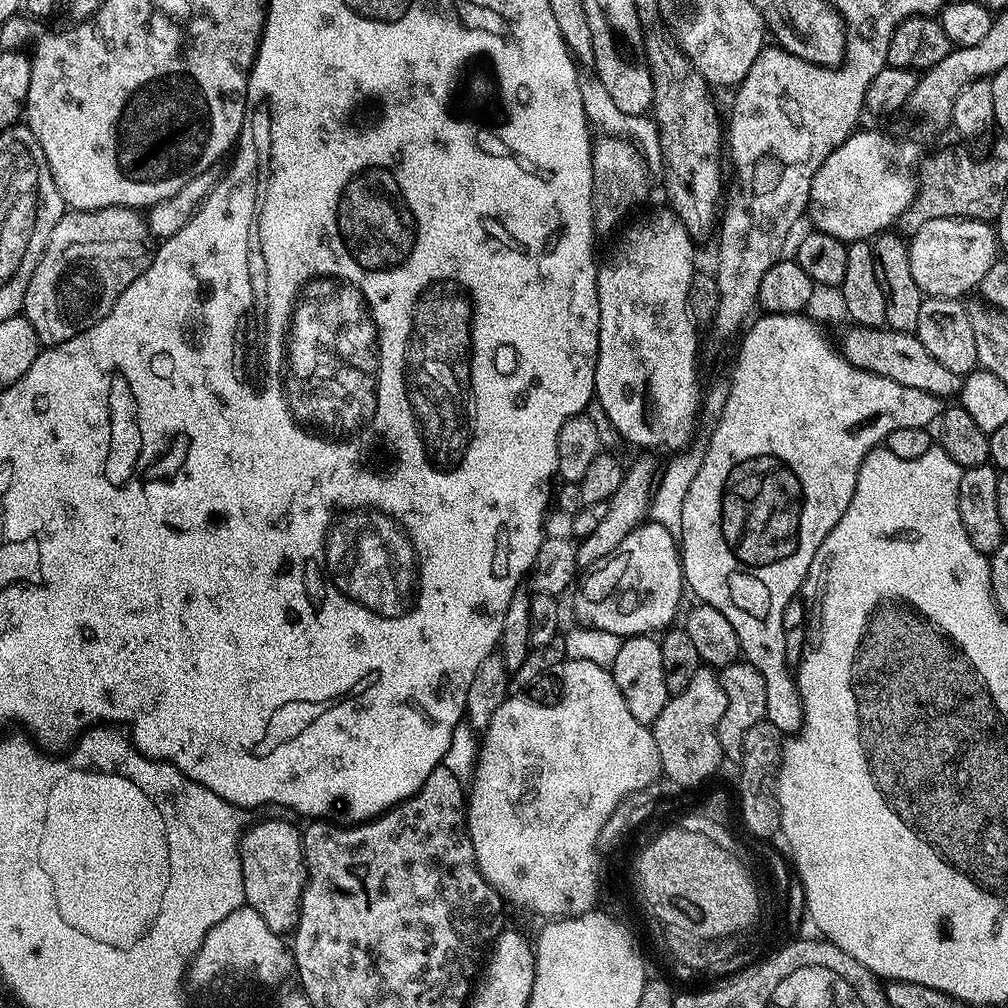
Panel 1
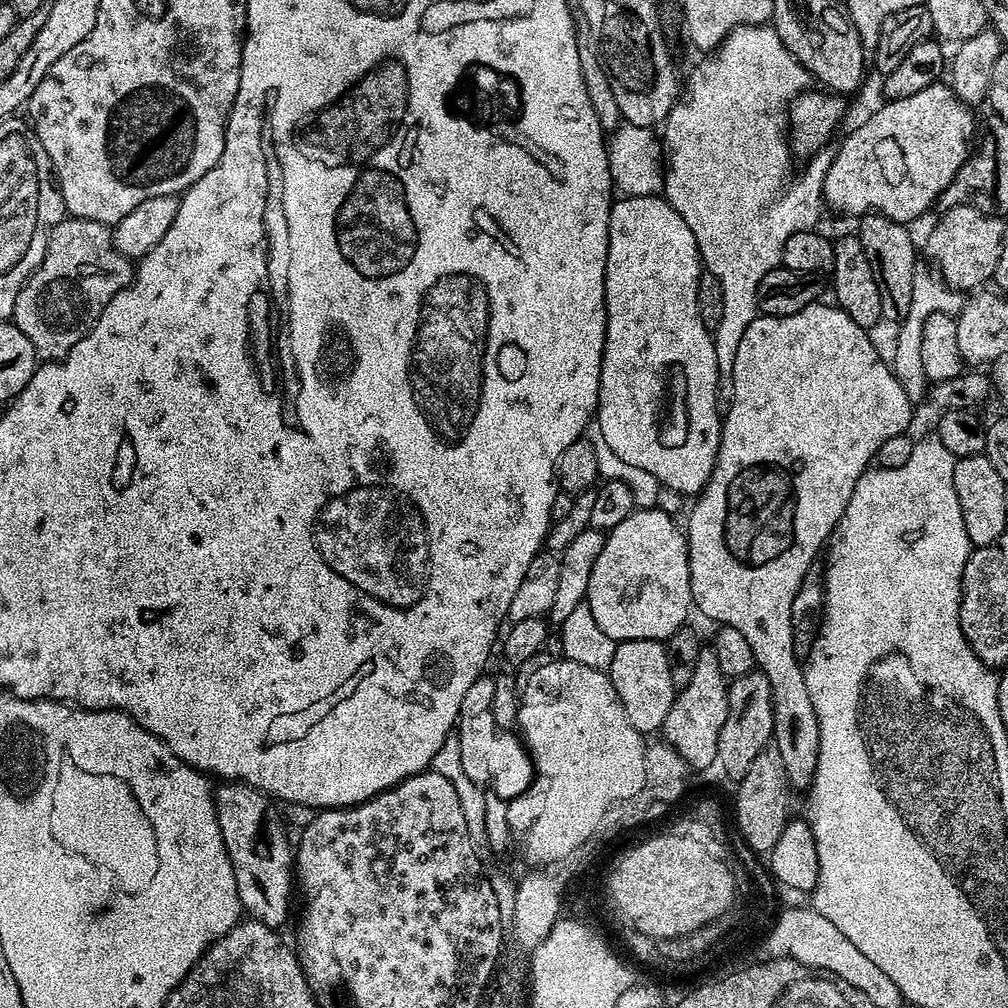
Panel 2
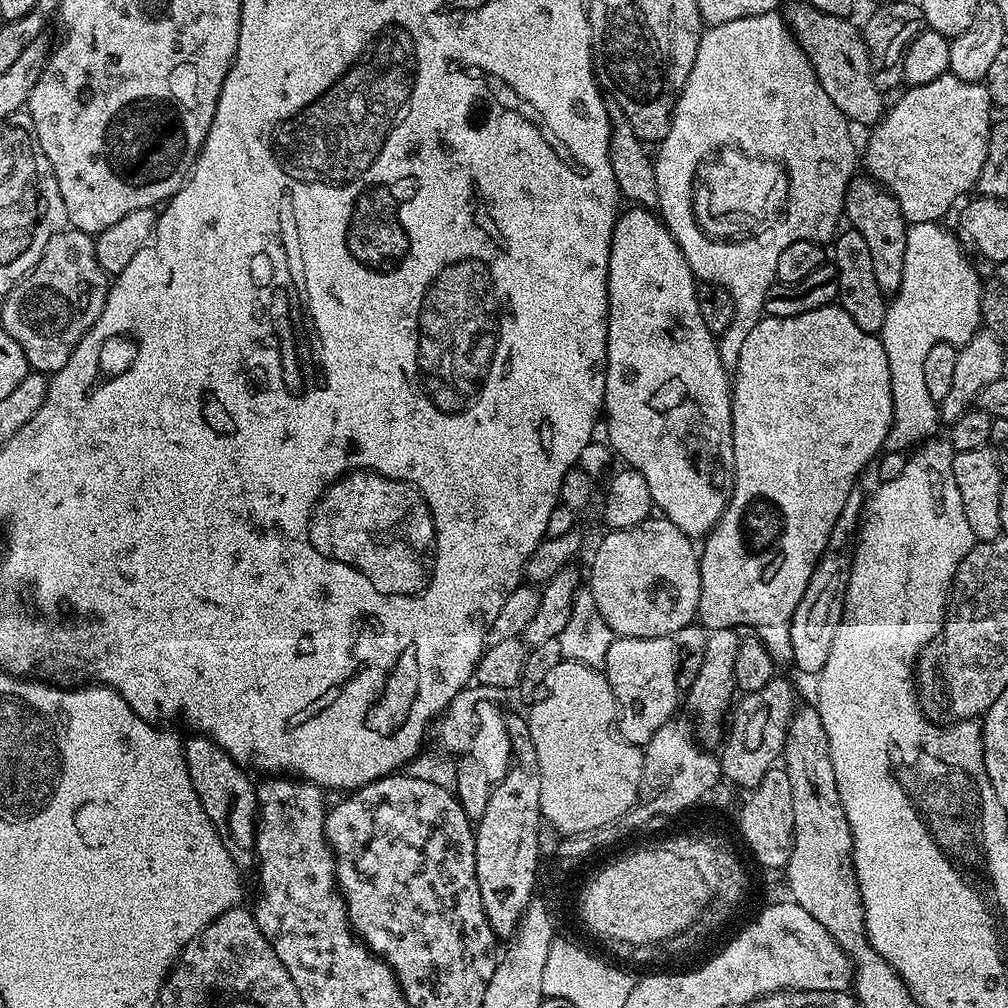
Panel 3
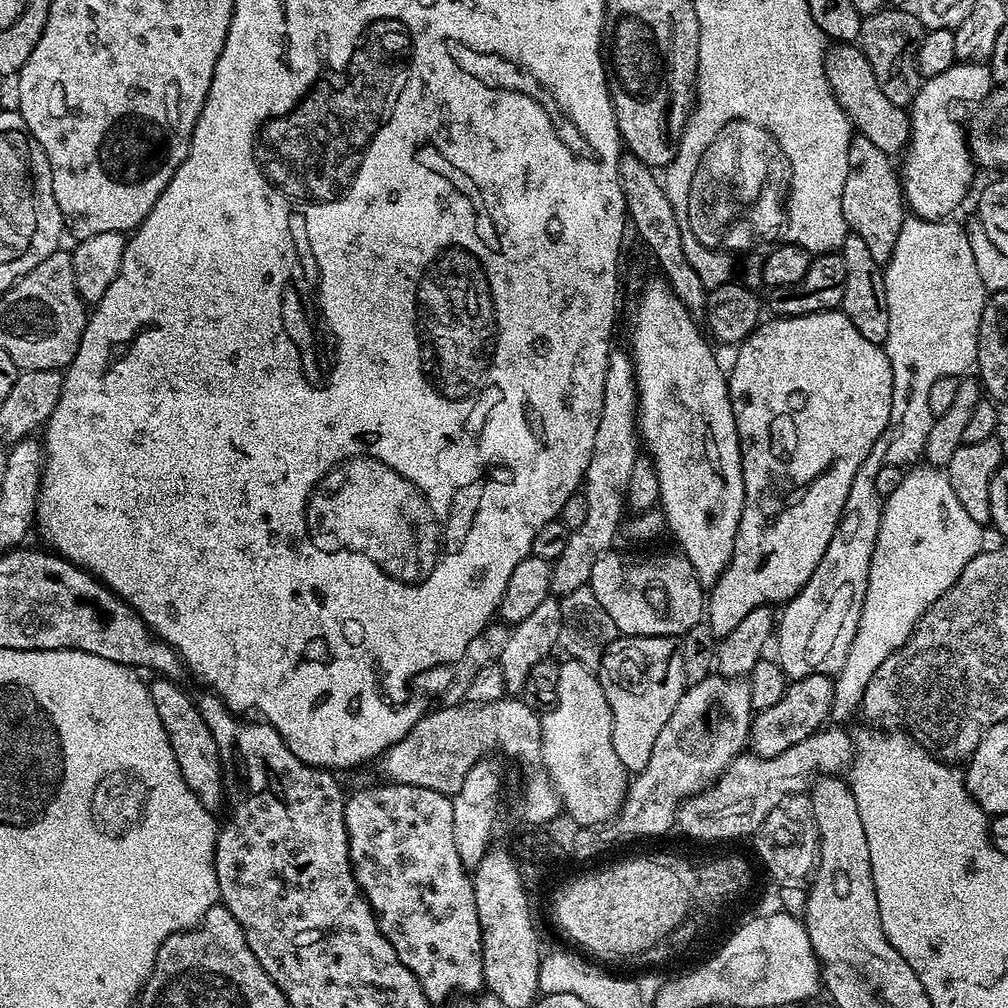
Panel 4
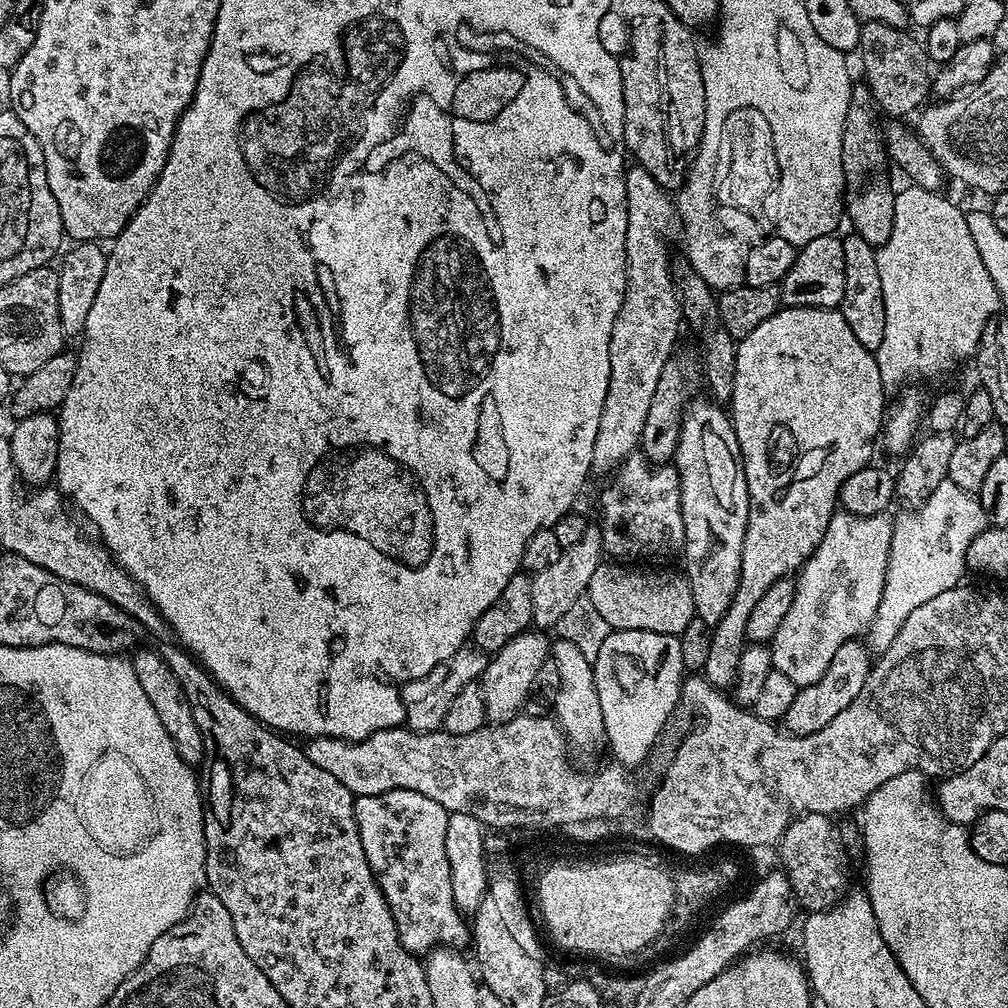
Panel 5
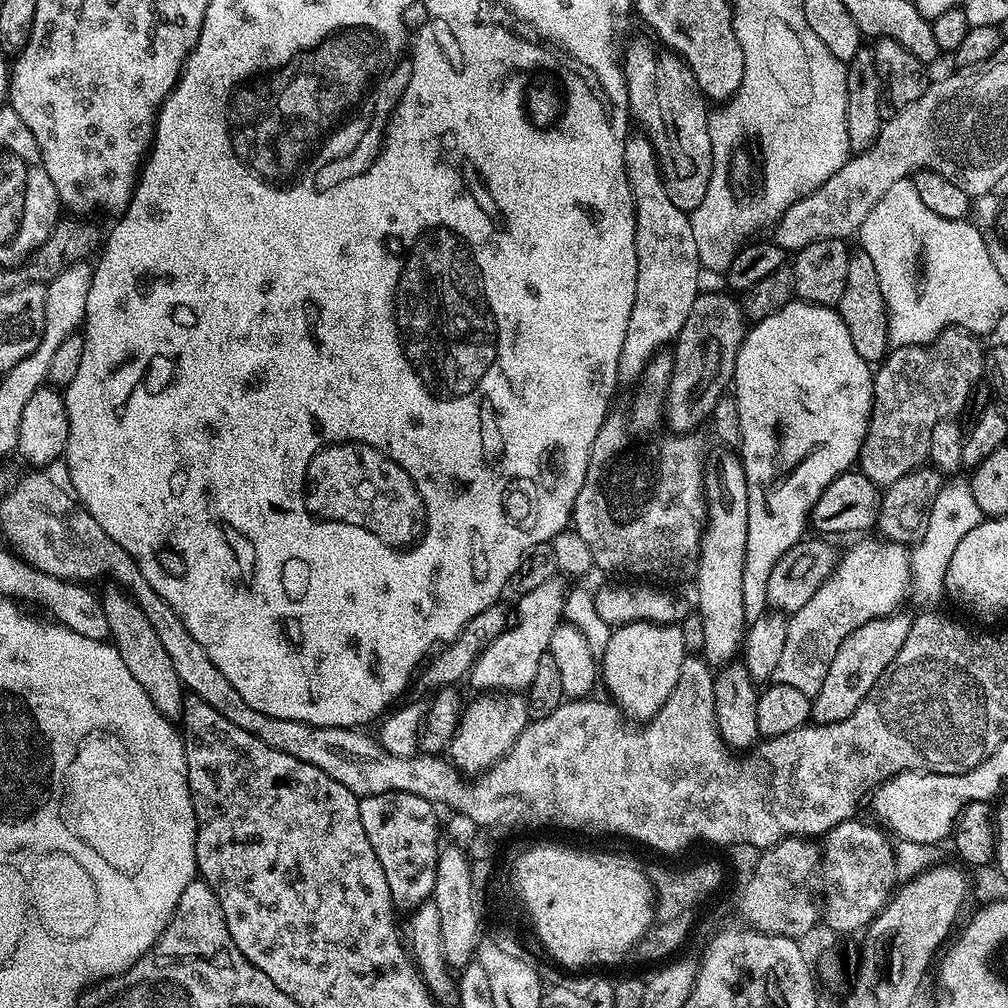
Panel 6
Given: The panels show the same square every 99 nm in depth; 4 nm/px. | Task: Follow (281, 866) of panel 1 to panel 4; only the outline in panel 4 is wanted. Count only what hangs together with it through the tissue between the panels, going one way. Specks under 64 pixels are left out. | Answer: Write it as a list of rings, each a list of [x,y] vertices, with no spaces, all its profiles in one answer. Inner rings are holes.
[[[167,678],[151,681],[150,691],[154,698],[154,706],[158,710],[158,718],[162,718],[162,730],[166,730],[166,738],[170,738],[178,770],[182,770],[182,778],[186,778],[186,786],[194,790],[202,806],[216,810],[216,807],[219,804],[221,807],[226,800],[226,777],[224,766],[220,763],[218,742],[214,742],[214,734],[210,734],[210,726],[206,726],[196,700],[188,697],[180,687],[177,681]]]

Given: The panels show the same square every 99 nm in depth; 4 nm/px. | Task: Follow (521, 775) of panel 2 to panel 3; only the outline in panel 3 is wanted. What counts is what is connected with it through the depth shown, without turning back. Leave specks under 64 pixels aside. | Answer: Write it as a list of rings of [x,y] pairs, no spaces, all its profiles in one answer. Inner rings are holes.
[[[485,702],[476,707],[476,729],[468,751],[459,757],[456,765],[457,786],[454,795],[468,819],[477,822],[482,818],[486,802],[491,792],[506,778],[508,769],[513,765],[510,735],[506,730],[504,712],[493,702]]]

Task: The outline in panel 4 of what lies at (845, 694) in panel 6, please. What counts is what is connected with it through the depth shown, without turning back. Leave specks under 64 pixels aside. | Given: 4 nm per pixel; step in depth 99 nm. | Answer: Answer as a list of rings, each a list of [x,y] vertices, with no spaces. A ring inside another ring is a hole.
[[[813,674],[801,680],[789,683],[786,694],[774,702],[774,706],[766,706],[766,710],[756,712],[752,717],[752,729],[748,731],[748,744],[757,756],[777,756],[782,750],[790,750],[790,746],[798,746],[806,738],[810,738],[829,723],[832,716],[833,677]]]

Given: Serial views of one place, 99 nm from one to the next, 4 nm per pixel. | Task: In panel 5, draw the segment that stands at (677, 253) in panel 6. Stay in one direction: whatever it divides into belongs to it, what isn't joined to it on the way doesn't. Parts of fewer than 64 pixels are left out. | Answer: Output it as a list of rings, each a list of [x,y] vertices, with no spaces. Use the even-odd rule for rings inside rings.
[[[632,166],[624,173],[626,182],[626,290],[618,318],[610,334],[610,382],[606,386],[606,402],[602,406],[602,418],[598,422],[598,438],[594,438],[592,472],[611,473],[627,456],[637,451],[647,410],[657,389],[659,375],[669,359],[674,356],[672,347],[676,335],[682,328],[680,295],[676,292],[676,281],[672,279],[673,257],[668,257],[668,244],[664,236],[672,240],[681,235],[682,227],[677,205],[673,197],[645,168]]]

